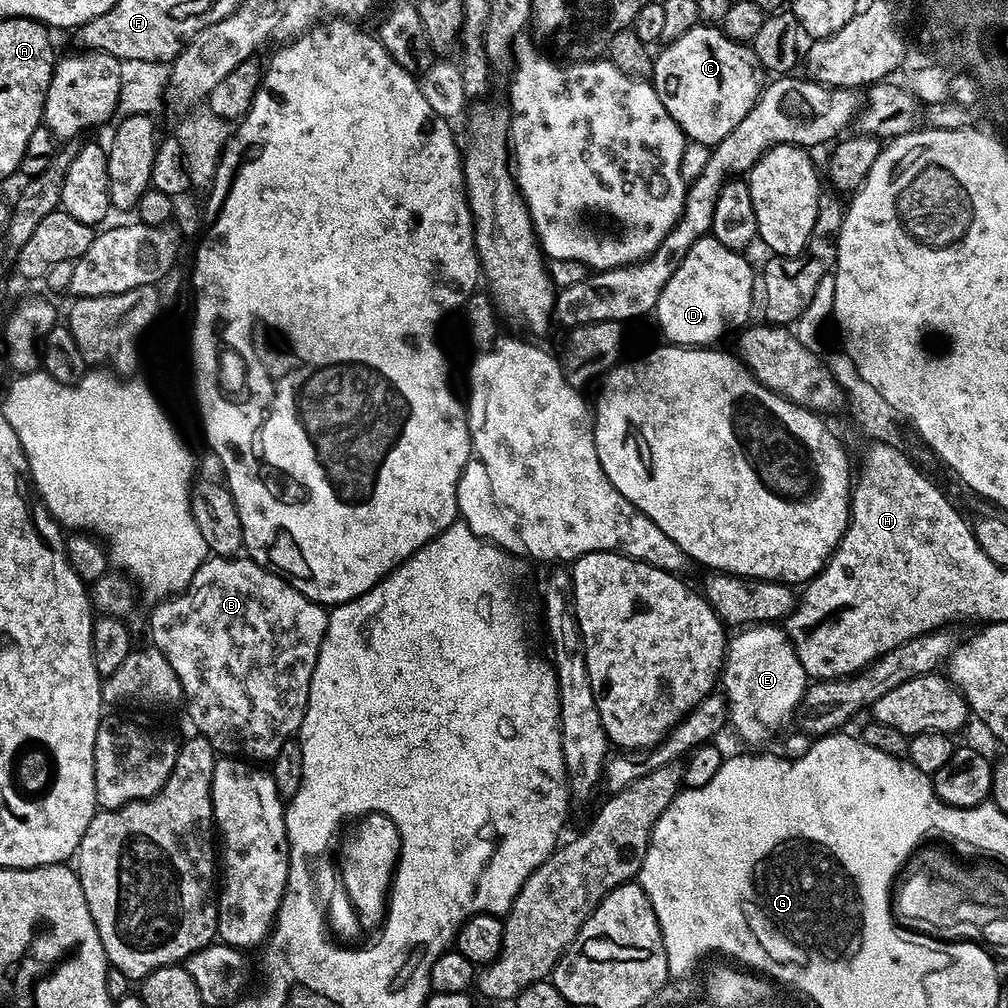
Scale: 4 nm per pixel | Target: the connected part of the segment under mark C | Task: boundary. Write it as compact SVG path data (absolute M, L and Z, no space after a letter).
M695 24L655 53L650 83L656 88L666 114L678 122L685 137L715 146L750 114L762 91L762 69L747 43L732 41L719 27Z

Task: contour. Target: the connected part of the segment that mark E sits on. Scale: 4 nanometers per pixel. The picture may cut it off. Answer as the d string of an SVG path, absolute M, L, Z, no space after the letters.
M775 623L745 627L736 637L727 641L724 650L724 670L722 673L722 695L728 701L728 719L733 728L748 744L764 744L784 723L788 715L795 713L803 705L804 693L808 691L810 677L798 662L796 648L788 641L783 627Z

